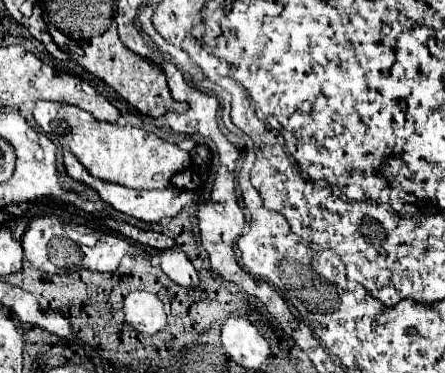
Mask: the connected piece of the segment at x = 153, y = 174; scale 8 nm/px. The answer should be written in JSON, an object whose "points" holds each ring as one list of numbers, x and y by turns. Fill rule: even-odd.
{"points":[[39,100,35,102,33,118,43,134,61,146,67,146,91,176,105,182,115,182,133,190,159,190,167,188,171,176,189,164,189,154,179,150,175,144,135,126,119,126,95,120,95,116,89,112,71,104]]}

